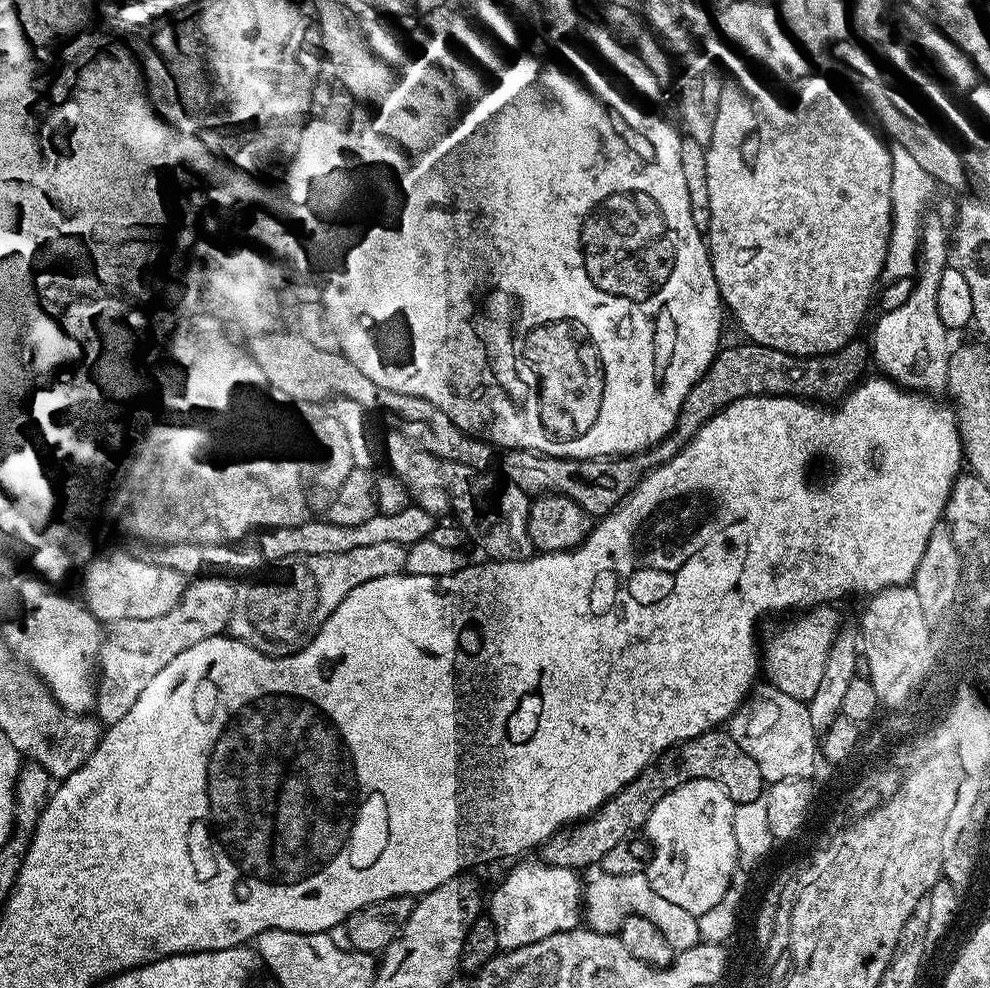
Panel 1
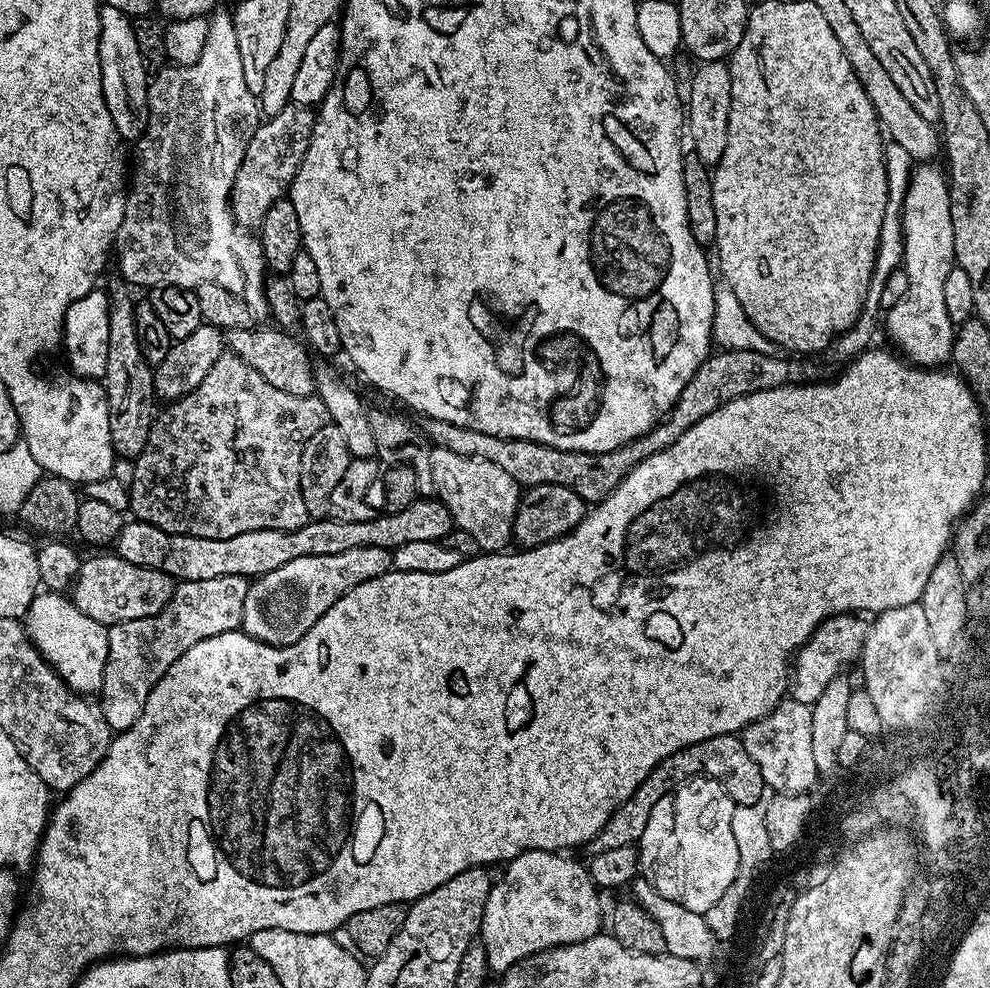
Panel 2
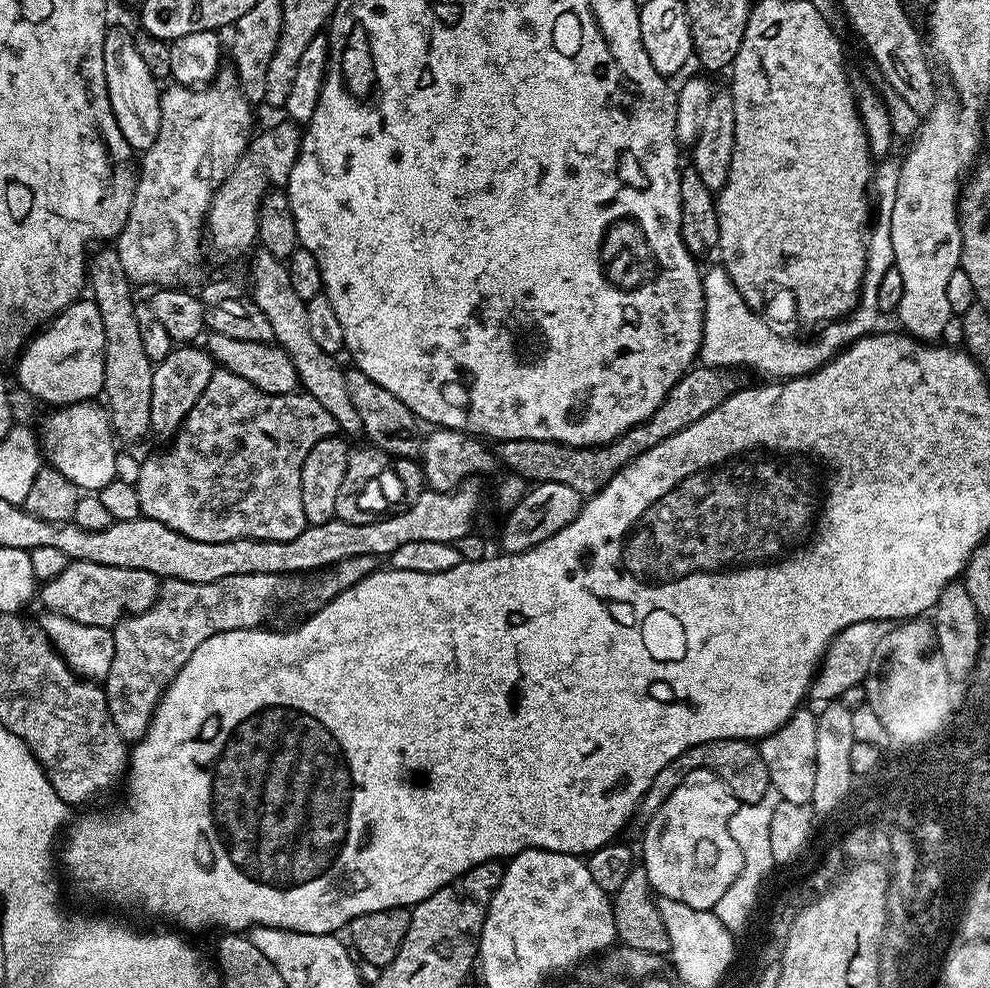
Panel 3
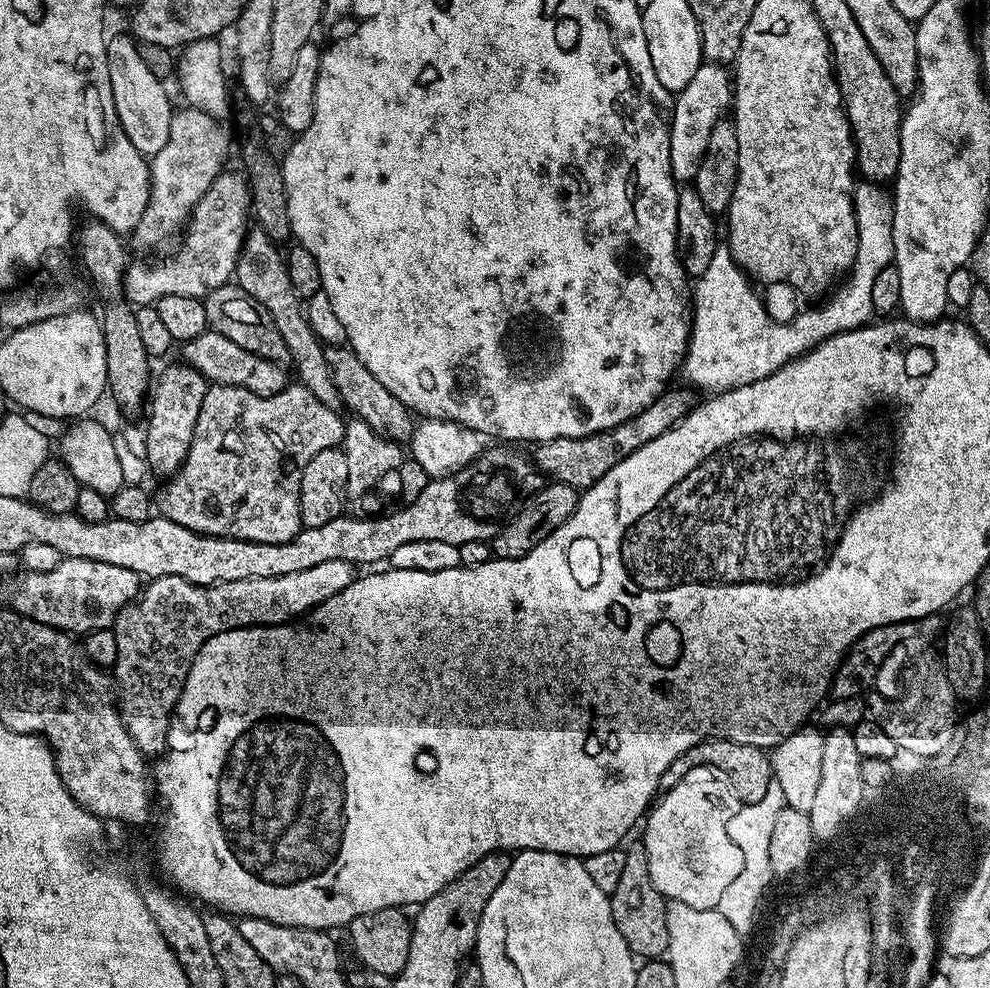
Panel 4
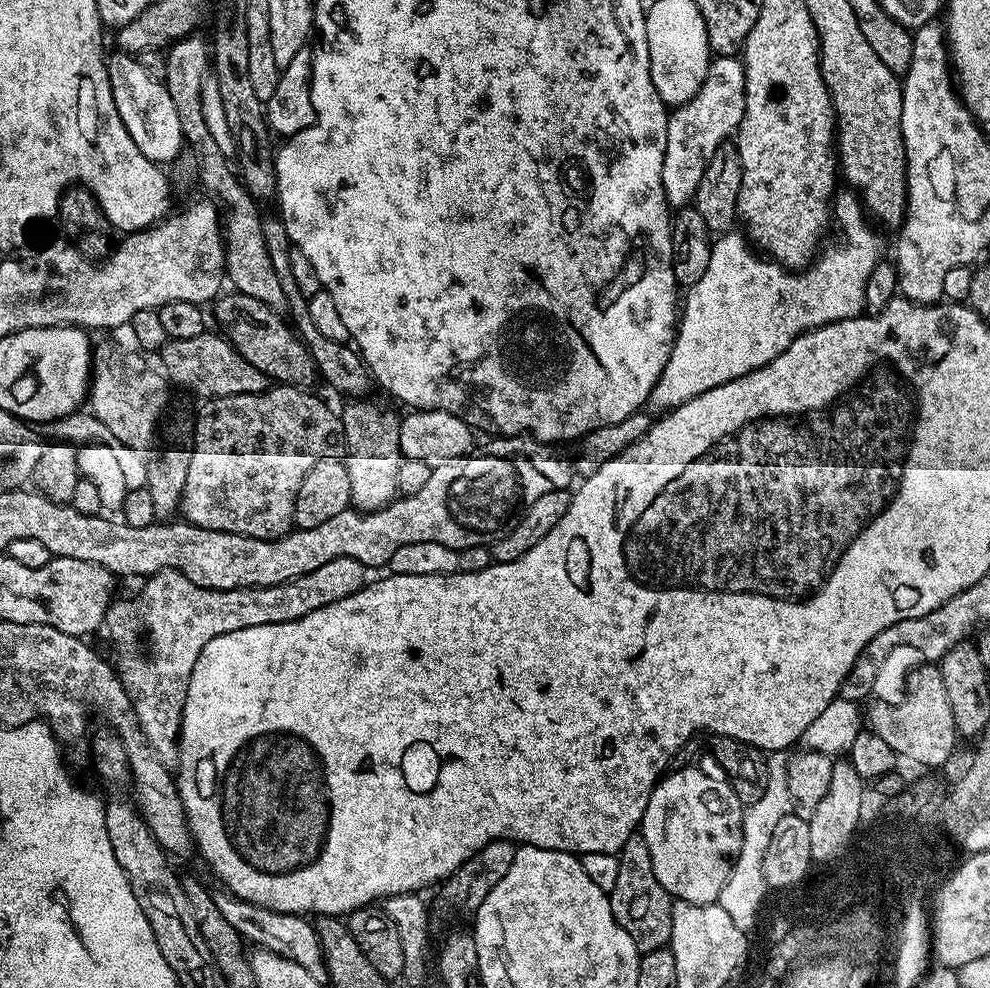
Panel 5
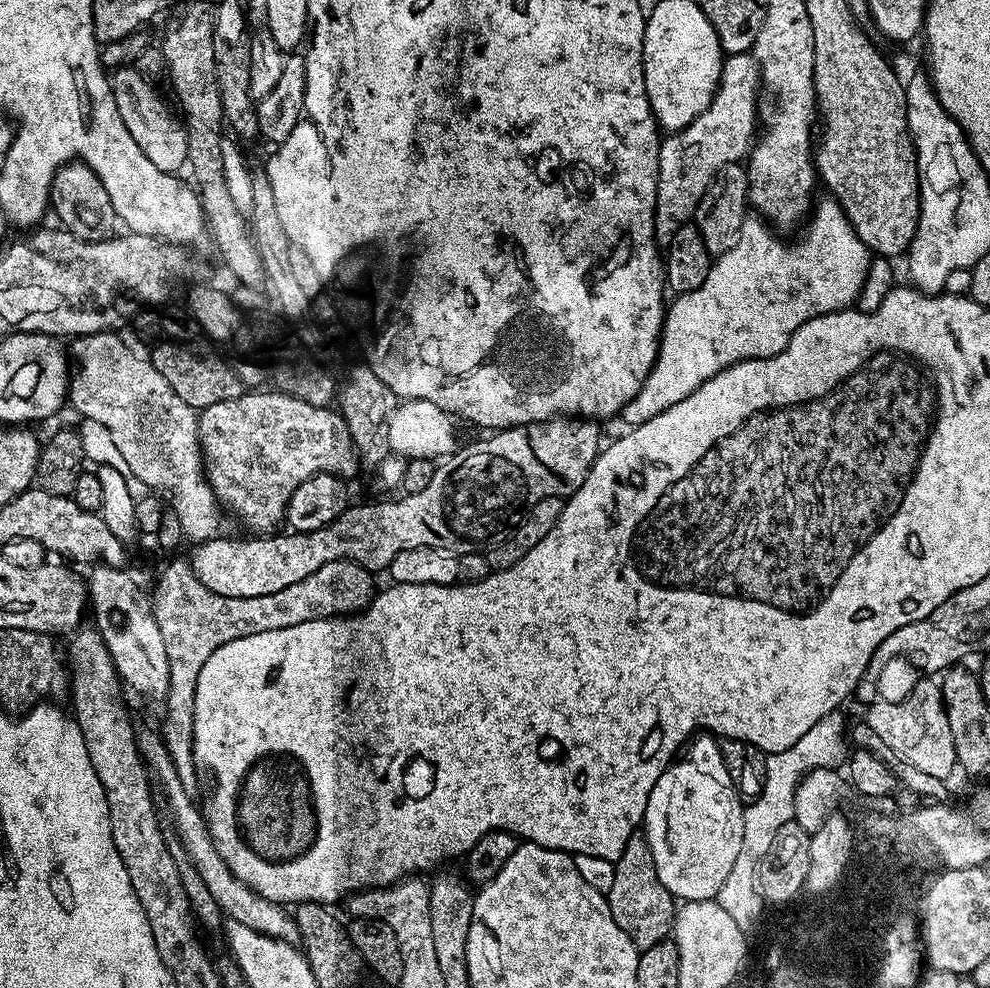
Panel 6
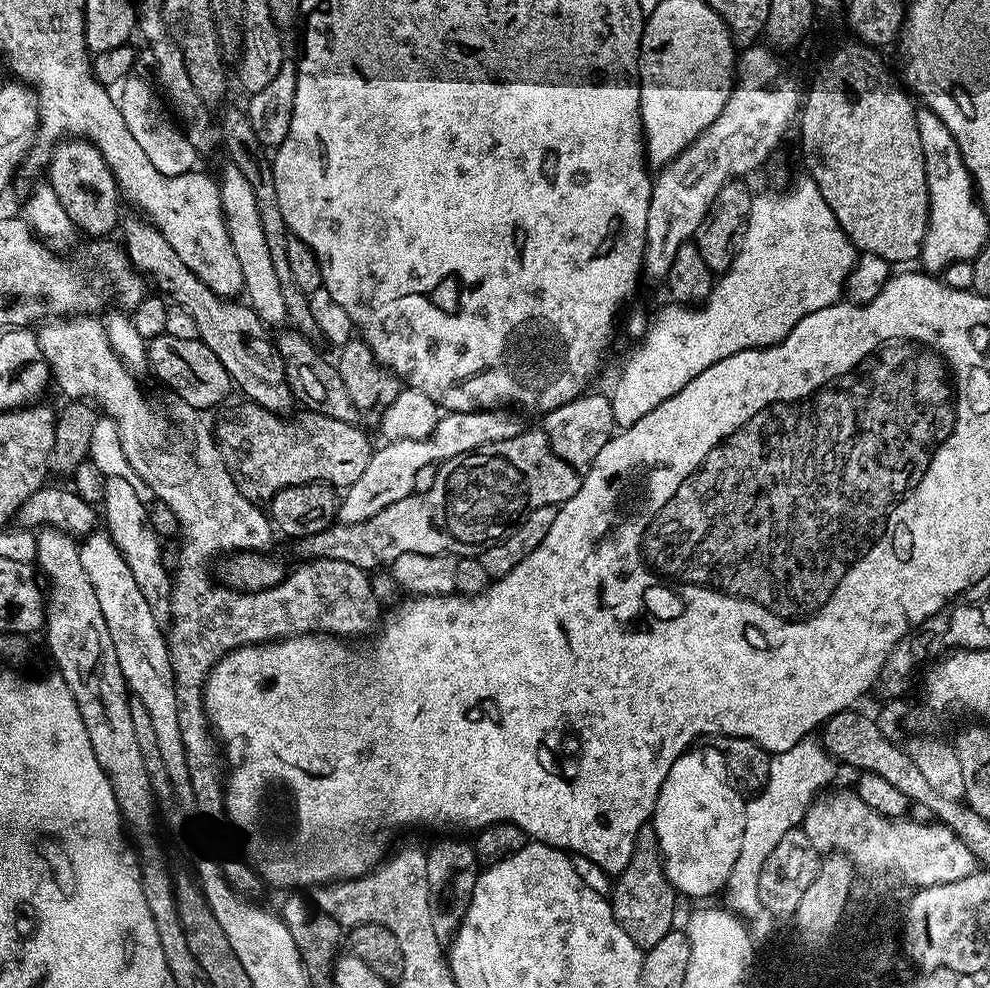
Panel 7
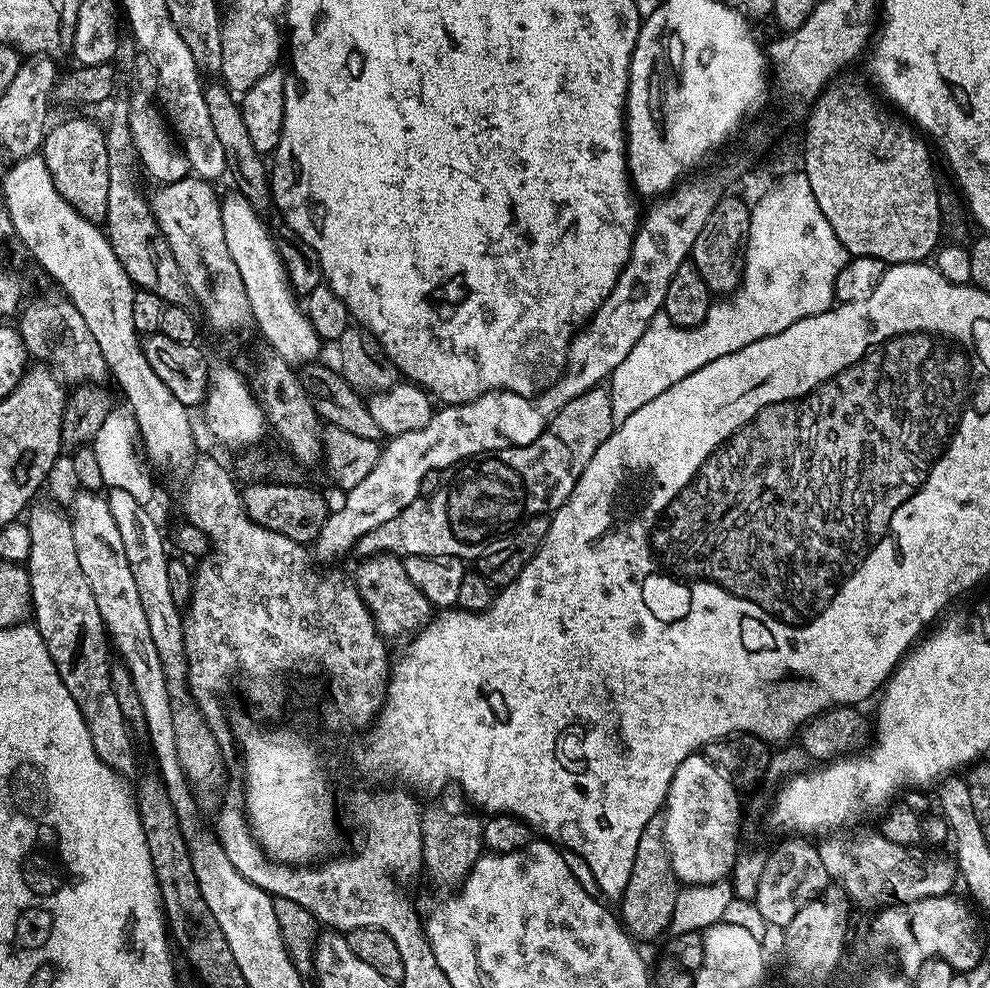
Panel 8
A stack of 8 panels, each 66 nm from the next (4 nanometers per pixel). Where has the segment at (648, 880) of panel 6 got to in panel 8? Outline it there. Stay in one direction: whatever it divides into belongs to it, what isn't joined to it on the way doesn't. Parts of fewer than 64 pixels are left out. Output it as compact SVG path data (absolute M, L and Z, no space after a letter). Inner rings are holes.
M658 814L646 822L646 830L642 830L642 838L638 838L638 851L634 853L630 882L626 882L626 890L618 904L618 914L628 935L640 942L662 935L676 912L679 890L681 891L664 841L664 818Z

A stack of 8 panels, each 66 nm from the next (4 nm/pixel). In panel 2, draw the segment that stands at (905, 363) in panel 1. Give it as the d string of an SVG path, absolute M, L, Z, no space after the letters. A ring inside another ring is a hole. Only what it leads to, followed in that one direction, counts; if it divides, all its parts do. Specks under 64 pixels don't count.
M932 162L919 165L908 177L908 189L904 195L904 204L900 213L900 230L904 237L904 259L902 267L906 274L906 294L898 306L887 309L886 328L893 340L895 351L909 364L918 368L940 368L952 359L952 340L956 337L956 328L950 314L946 314L946 301L943 299L944 283L950 270L956 267L954 254L954 222L950 222L949 181L945 173L936 169Z

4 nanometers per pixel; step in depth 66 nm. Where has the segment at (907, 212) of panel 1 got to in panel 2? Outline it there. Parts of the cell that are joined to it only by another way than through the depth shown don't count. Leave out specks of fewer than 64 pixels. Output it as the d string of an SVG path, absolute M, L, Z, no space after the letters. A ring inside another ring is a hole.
M891 142L885 143L884 146L884 170L886 172L886 182L888 183L888 214L884 222L884 235L880 237L878 242L878 254L874 262L874 274L870 278L870 286L866 290L866 298L864 305L860 311L860 316L856 319L856 325L850 330L846 330L834 341L834 343L826 350L826 356L832 360L844 360L843 362L851 362L860 355L861 352L867 352L873 347L874 340L872 335L876 332L876 327L882 324L882 286L886 286L886 278L890 278L890 274L894 274L896 268L901 267L904 259L904 237L900 230L900 213L904 204L904 195L908 189L908 177L913 171L914 162L906 154L906 150L902 150L902 146Z

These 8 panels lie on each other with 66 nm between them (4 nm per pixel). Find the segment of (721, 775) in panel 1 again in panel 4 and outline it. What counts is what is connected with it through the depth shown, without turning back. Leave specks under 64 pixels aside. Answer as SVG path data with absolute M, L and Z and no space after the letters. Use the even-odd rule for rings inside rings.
M713 738L701 740L699 744L695 744L693 748L686 750L678 758L674 758L674 762L670 762L668 769L662 774L660 788L667 790L678 786L678 782L682 782L682 778L686 778L690 770L703 767L711 768L730 778L732 793L741 805L760 802L773 781L769 753L765 749L758 746L746 746L742 742L733 740Z

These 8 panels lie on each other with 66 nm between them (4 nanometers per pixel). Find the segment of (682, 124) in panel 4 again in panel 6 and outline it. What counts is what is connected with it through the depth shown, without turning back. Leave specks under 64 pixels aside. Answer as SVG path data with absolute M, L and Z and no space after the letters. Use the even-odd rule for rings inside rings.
M743 52L728 56L720 75L720 85L716 88L716 97L710 106L706 106L694 122L661 139L656 195L657 237L670 238L681 224L691 221L712 179L725 166L743 161L751 153L758 132L758 97L761 92L760 62L755 55Z

